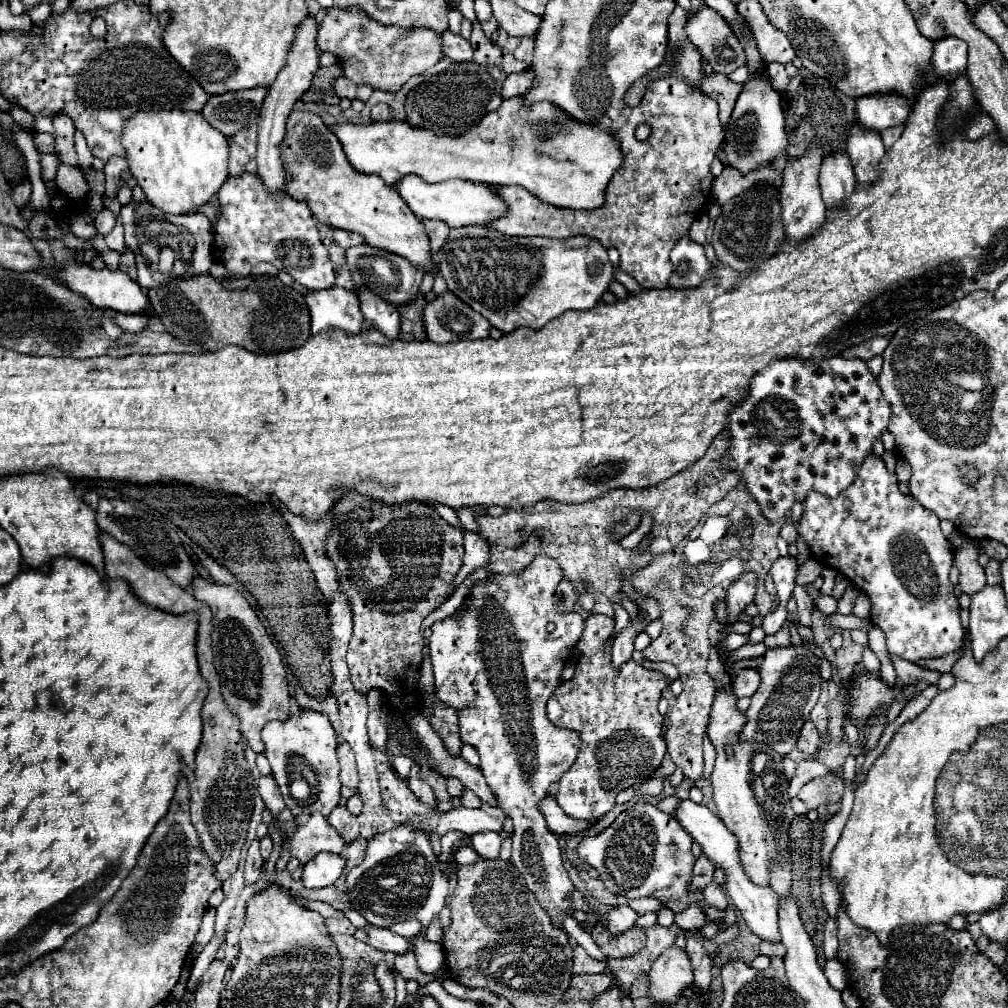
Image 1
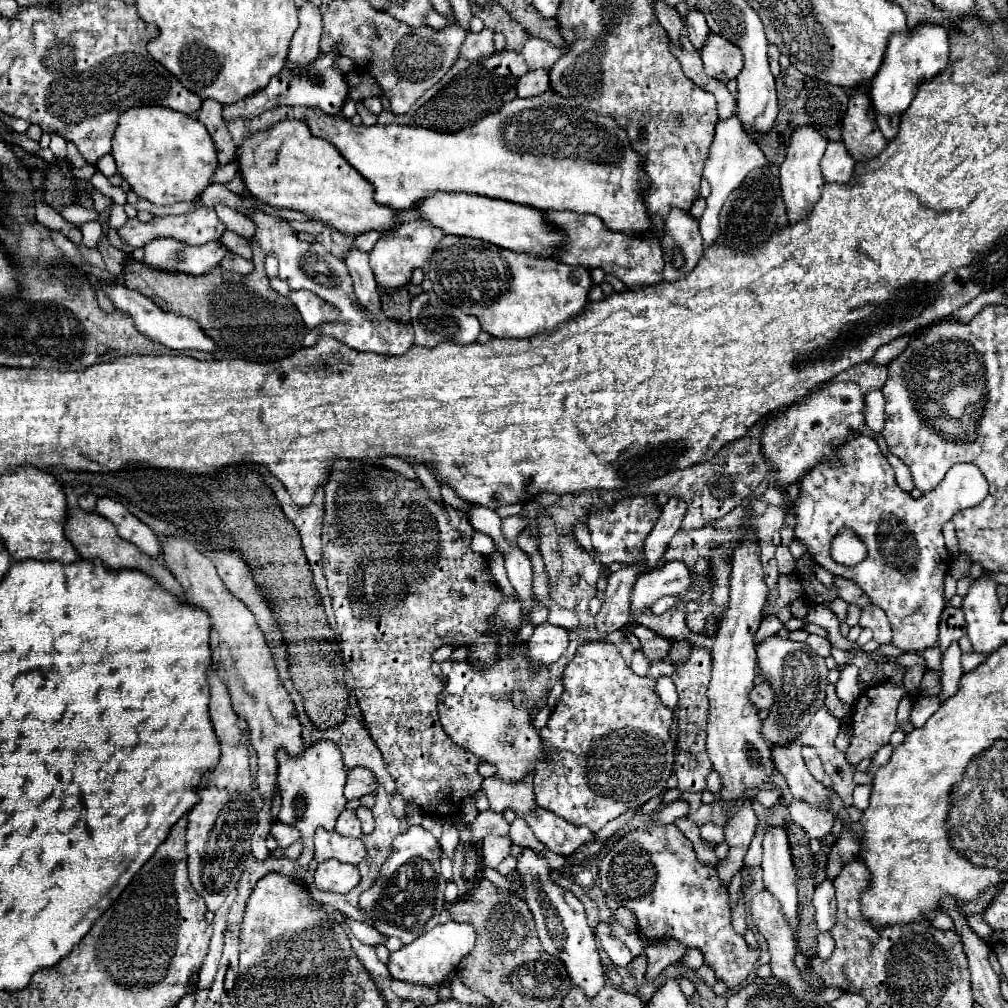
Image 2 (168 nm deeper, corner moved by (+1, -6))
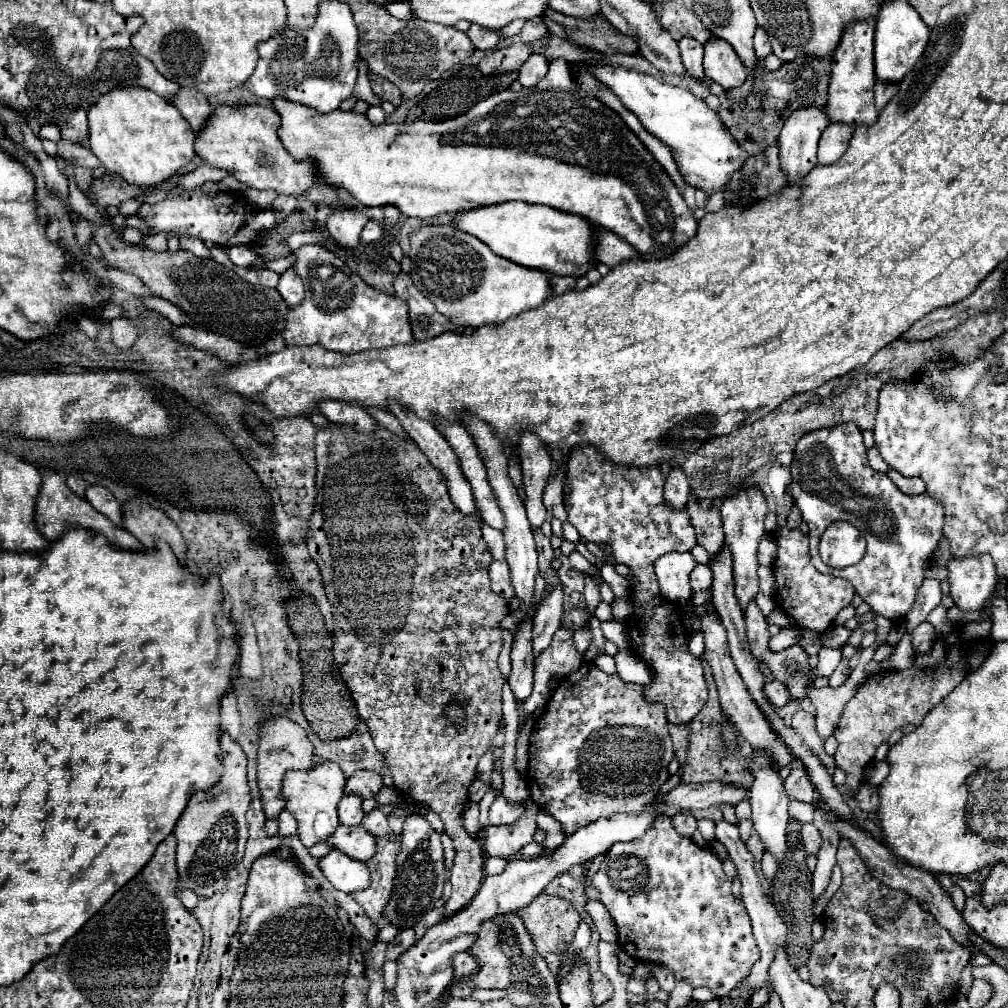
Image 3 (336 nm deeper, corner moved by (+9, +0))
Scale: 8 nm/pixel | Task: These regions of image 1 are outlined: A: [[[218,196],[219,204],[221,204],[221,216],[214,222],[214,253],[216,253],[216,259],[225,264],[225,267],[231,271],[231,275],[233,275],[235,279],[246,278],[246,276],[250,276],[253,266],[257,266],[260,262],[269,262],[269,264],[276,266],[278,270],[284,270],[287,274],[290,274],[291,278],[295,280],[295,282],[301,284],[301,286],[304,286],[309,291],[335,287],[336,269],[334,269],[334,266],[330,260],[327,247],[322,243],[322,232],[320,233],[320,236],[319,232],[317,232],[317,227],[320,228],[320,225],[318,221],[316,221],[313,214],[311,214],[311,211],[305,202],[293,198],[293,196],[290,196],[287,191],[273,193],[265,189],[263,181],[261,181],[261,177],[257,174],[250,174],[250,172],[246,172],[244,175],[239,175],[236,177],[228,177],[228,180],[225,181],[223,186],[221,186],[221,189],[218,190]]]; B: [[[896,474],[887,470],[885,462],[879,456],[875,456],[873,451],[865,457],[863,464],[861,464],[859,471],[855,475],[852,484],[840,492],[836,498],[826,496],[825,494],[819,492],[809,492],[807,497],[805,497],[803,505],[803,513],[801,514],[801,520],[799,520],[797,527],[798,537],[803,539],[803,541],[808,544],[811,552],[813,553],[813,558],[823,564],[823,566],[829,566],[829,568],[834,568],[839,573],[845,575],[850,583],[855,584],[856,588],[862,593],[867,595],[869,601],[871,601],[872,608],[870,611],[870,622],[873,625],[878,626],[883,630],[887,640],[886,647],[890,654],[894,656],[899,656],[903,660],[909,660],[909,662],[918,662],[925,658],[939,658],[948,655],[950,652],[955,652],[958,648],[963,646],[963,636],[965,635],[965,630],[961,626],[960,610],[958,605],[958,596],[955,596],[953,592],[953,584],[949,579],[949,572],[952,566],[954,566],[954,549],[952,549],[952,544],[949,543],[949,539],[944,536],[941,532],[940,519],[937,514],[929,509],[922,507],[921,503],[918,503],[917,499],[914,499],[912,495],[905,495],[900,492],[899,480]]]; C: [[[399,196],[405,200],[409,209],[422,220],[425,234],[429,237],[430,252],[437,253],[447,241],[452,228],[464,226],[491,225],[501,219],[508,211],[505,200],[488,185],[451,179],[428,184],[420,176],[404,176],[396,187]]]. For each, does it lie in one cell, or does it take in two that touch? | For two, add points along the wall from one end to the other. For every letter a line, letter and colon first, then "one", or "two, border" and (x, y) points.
A: one
B: one
C: two, border (422, 221), (426, 218), (440, 219), (449, 229)

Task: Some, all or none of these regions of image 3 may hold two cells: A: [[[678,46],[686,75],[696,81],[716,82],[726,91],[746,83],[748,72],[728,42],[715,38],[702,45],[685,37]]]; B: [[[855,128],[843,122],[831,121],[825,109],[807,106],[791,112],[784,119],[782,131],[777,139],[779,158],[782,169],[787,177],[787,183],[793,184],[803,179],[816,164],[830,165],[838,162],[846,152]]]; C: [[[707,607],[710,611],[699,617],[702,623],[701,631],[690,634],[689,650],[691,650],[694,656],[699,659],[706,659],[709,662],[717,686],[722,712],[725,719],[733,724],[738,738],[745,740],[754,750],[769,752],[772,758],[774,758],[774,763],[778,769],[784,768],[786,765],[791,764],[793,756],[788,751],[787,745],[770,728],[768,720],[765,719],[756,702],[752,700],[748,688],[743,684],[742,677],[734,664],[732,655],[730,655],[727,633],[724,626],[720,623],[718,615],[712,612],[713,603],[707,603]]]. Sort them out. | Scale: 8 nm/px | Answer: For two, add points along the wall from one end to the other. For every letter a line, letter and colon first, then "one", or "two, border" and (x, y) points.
A: two, border (704, 45), (702, 66), (706, 78)
B: two, border (831, 121), (819, 135), (816, 148), (817, 162)
C: two, border (701, 630), (704, 637), (703, 658)

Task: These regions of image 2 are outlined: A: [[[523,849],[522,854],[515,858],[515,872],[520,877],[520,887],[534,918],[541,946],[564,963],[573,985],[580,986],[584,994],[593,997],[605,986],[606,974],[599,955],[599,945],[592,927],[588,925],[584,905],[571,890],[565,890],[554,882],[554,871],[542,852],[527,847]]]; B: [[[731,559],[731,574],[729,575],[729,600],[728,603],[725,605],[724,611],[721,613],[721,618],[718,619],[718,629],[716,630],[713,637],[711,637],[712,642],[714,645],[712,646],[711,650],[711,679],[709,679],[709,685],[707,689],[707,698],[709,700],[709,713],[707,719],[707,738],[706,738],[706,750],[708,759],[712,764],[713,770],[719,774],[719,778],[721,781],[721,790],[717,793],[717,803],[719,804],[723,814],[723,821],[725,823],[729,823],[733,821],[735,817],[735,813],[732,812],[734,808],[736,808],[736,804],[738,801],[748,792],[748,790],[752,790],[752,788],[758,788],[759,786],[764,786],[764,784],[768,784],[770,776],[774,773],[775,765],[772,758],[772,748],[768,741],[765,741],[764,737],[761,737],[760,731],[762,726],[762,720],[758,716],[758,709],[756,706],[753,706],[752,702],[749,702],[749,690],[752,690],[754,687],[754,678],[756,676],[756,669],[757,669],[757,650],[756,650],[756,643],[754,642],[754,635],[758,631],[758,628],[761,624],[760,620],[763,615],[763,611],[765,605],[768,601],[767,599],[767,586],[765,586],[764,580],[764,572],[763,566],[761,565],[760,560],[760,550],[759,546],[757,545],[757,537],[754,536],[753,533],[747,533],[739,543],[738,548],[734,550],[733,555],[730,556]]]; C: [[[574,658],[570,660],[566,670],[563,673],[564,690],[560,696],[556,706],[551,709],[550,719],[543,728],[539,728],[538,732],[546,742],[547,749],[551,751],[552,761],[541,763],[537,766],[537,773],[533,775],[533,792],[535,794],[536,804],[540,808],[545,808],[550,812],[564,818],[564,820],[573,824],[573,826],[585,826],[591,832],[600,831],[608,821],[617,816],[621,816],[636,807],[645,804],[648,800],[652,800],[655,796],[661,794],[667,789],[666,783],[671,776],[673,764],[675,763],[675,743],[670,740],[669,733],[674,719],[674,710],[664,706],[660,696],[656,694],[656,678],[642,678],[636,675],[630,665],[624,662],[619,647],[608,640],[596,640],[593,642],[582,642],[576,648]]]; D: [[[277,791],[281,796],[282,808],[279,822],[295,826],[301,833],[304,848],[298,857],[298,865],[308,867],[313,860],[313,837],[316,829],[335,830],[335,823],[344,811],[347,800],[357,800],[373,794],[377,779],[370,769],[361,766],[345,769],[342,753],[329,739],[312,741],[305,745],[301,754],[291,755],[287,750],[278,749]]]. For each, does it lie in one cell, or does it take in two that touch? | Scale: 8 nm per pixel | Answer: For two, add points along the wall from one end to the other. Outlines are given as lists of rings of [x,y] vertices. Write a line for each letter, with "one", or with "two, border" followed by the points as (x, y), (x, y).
A: one
B: one
C: one
D: two, border (347, 769), (342, 788), (343, 795), (347, 799)

